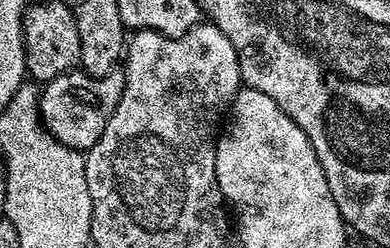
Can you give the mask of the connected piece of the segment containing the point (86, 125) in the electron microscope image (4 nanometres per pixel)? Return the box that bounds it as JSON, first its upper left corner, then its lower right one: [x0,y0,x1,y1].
[39,69,126,151]

